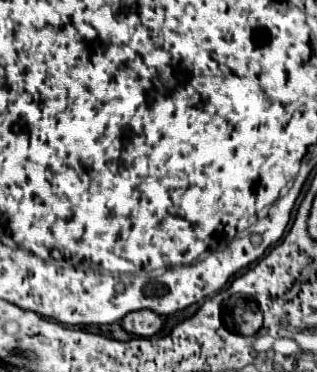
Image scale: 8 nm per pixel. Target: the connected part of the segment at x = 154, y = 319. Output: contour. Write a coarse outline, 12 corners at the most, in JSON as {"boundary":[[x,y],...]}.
{"boundary":[[152,310],[130,312],[122,326],[130,334],[152,338],[164,330],[164,316]]}

